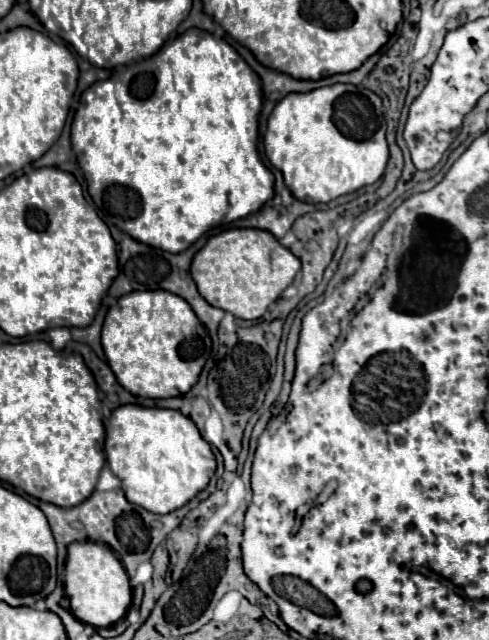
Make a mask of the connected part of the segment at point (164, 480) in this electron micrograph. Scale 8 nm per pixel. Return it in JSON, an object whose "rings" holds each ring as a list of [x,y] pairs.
{"rings":[[[118,406],[106,424],[104,450],[108,466],[120,478],[126,498],[154,514],[168,514],[184,506],[206,488],[216,470],[210,444],[200,436],[196,424],[182,412],[168,408]]]}

